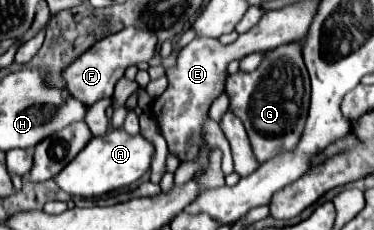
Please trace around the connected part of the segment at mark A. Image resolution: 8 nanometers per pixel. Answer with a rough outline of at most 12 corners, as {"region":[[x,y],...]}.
{"region":[[141,133],[93,137],[57,175],[69,195],[139,181],[155,147]]}

